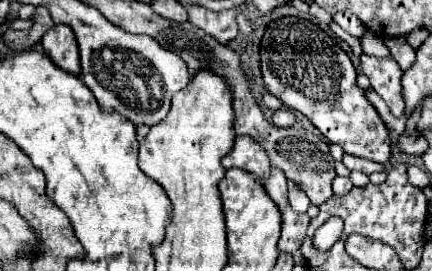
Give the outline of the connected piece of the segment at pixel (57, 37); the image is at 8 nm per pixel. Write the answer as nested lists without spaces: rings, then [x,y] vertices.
[[[54,25],[42,37],[44,53],[66,73],[80,75],[80,61],[78,61],[78,43],[68,25]]]

